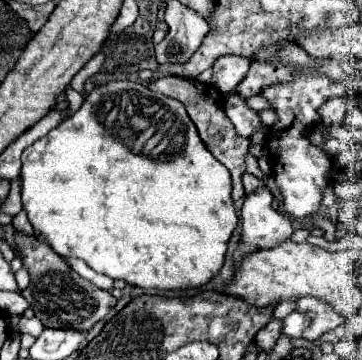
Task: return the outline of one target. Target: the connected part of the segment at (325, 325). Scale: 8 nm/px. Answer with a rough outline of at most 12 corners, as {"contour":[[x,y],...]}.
{"contour":[[298,299],[294,311],[304,313],[310,325],[302,337],[316,341],[324,333],[346,323],[330,305]]}

